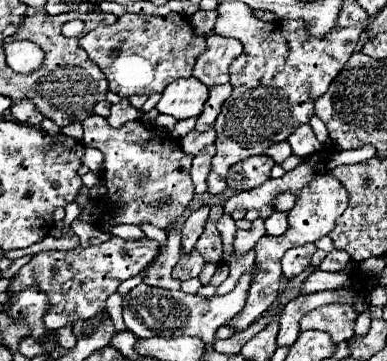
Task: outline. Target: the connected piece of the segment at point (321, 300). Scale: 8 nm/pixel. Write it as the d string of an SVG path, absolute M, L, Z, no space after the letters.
M337 289L337 291L319 291L319 293L309 293L309 295L299 295L297 299L289 301L285 309L281 311L279 317L279 335L277 335L277 345L293 345L299 337L299 319L329 303L353 303L357 293L353 289Z

